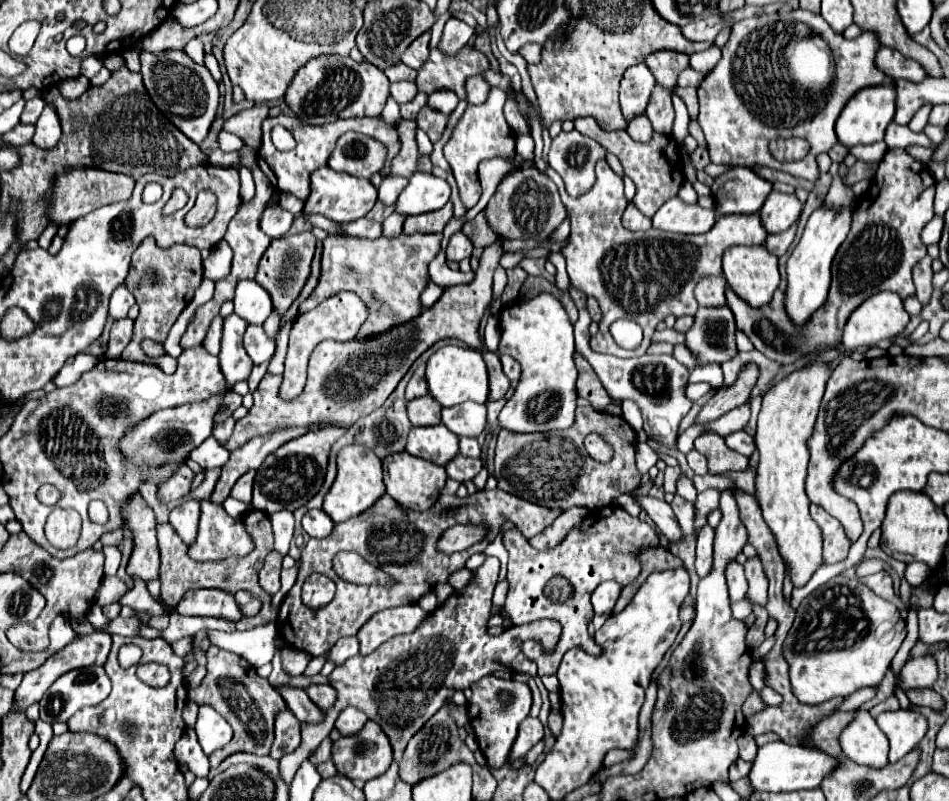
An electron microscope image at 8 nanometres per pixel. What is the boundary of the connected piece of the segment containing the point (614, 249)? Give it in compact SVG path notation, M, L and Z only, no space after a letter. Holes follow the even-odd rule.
M606 161L596 165L596 185L578 199L572 199L566 193L564 181L558 179L558 173L552 167L546 167L542 173L558 185L572 225L568 243L560 251L566 257L568 277L576 289L588 297L594 297L602 311L600 331L590 341L590 347L596 353L610 353L616 357L644 355L660 321L664 321L668 315L682 317L694 315L698 311L694 287L708 275L722 275L722 253L728 247L764 245L768 237L768 231L764 229L758 213L720 215L714 227L702 235L668 233L654 227L636 233L624 229L622 225L622 213L628 205L628 199L624 197L624 181L608 167ZM622 317L636 321L644 329L642 345L634 351L618 347L608 331L610 323Z

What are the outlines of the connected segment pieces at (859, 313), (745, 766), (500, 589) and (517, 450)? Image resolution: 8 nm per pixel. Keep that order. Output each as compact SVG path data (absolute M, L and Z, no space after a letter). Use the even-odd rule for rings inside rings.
M882 291L882 293L876 293L872 297L868 297L868 301L864 301L864 305L860 305L852 317L848 319L848 325L844 327L844 337L842 337L842 353L844 355L838 355L830 361L828 367L832 367L832 371L836 369L836 365L848 357L852 351L856 351L858 347L864 347L864 345L876 345L878 341L882 339L892 339L896 335L900 335L904 331L904 327L908 325L910 321L910 315L906 313L904 309L904 303L902 299L892 293L892 291Z
M739 758L736 762L734 762L730 766L729 769L730 782L735 782L741 778L746 777L750 772L751 767L752 767L751 762L747 762Z
M504 579L504 581L498 581L498 585L496 585L496 589L494 589L494 605L496 605L496 607L492 607L492 615L496 613L498 607L504 605L506 593L508 593L508 581L506 581L506 579Z
M578 407L576 409L576 421L572 427L564 431L548 431L548 433L508 433L502 429L496 437L496 451L494 451L494 477L498 479L498 487L506 493L512 493L520 499L526 499L536 505L544 505L548 509L570 509L574 505L582 505L588 509L600 509L606 505L612 505L612 501L636 489L640 485L640 473L634 465L636 455L636 431L618 415L610 415L604 411L596 411L594 407ZM590 433L598 433L614 451L614 457L608 463L596 461L586 453L584 439Z

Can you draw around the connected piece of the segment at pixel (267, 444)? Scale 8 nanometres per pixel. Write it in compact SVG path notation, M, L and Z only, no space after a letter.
M288 429L288 433L272 433L272 437L254 437L240 449L232 451L228 463L222 467L220 481L210 499L216 503L224 503L224 499L230 495L234 481L238 481L248 469L258 469L262 465L262 461L272 451L276 451L282 443L286 443L298 435L304 435L304 433L306 433L306 429Z

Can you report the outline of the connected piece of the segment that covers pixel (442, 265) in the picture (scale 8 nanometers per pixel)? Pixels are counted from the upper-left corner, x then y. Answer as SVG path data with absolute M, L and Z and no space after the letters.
M438 253L436 261L432 261L430 265L430 279L438 287L448 287L448 285L458 285L458 283L470 283L474 279L474 271L472 273L452 271L444 261L444 253Z

